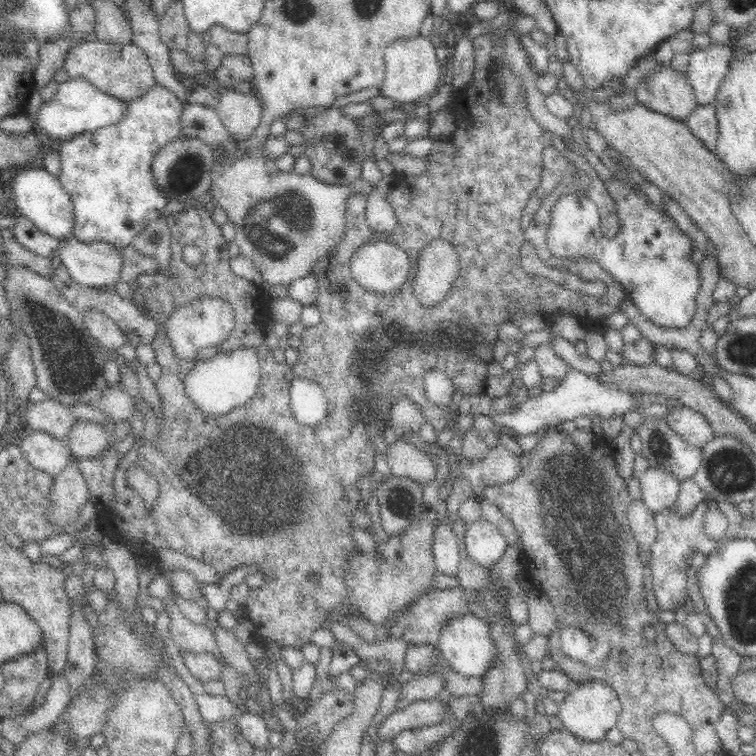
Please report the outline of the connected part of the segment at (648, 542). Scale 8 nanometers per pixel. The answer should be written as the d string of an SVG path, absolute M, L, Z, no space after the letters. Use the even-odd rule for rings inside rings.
M641 499L633 500L627 512L632 535L640 547L640 554L643 559L648 558L649 550L657 537L654 515L655 512L649 510L649 507Z

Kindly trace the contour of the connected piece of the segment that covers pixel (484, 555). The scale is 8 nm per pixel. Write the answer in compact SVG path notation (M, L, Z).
M483 517L467 526L465 542L473 565L484 566L489 570L502 560L507 547L500 533L484 521Z

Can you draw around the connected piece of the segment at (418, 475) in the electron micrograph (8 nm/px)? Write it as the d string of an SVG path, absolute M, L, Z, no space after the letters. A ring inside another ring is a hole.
M397 438L387 445L386 462L392 475L403 476L426 484L436 479L436 467L416 445Z

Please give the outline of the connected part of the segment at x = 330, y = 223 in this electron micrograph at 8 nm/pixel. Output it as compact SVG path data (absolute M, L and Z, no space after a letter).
M234 142L212 145L213 165L210 171L209 193L214 204L222 207L228 221L234 225L236 240L234 251L250 258L263 275L264 281L278 287L290 287L298 278L304 278L314 271L317 263L325 261L333 252L334 246L342 240L348 200L352 194L370 196L370 183L358 178L350 186L329 185L311 174L301 175L292 171L282 171L278 167L278 157L268 157L264 143L249 149L238 149Z

